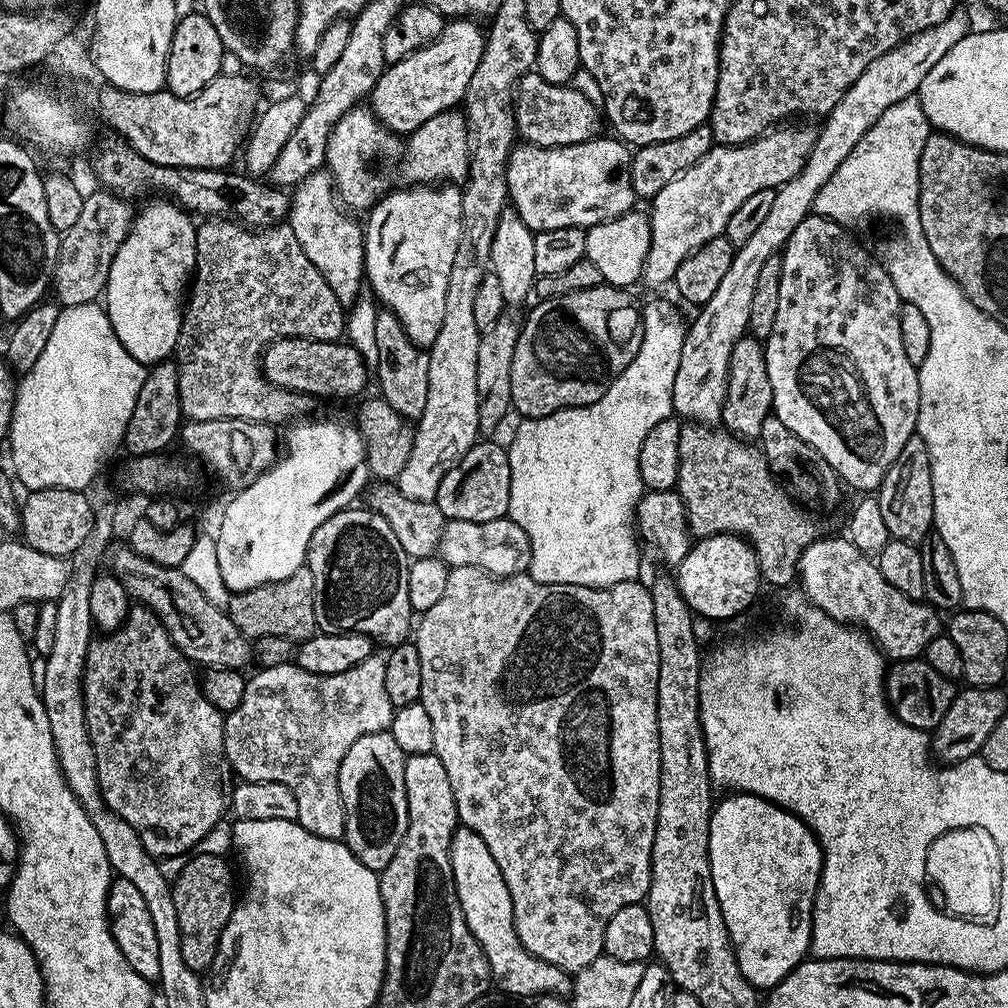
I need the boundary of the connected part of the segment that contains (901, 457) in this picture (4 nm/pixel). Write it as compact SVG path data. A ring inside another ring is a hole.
M919 434L909 438L906 446L902 446L902 454L898 454L890 470L886 470L886 478L878 489L878 499L891 539L920 542L933 531L934 482L930 474L930 450L926 450L926 442Z

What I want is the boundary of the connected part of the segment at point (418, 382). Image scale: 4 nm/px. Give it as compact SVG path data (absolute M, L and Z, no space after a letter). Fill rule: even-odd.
M380 310L372 324L372 340L376 343L374 380L380 383L379 395L409 422L419 420L426 410L426 390L430 390L430 362L427 351L406 334L395 312Z

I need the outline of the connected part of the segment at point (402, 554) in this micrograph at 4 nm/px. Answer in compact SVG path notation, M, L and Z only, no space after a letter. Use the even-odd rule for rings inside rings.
M371 507L343 508L314 530L306 567L314 574L314 618L320 632L357 632L387 646L405 643L414 628L410 606L410 558L398 542L390 522Z

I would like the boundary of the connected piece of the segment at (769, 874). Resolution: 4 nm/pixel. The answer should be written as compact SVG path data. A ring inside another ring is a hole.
M736 792L728 794L724 801L717 803L712 809L710 818L710 874L714 878L714 894L718 894L718 902L722 910L722 918L726 922L728 941L736 955L736 961L742 974L751 982L757 990L771 990L782 978L786 978L799 964L803 964L810 952L812 943L812 907L816 901L816 891L820 889L820 871L824 865L824 851L816 840L815 834L808 829L803 820L798 819L792 812L787 812L782 806L770 802L761 796L752 796L748 792Z

